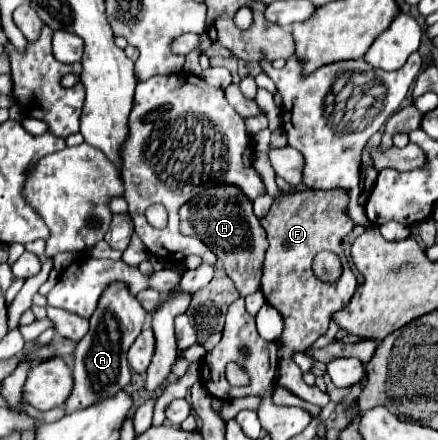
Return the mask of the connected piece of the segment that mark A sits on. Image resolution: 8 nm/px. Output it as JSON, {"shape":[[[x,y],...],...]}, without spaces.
{"shape":[[[111,282],[103,292],[97,310],[91,316],[91,328],[85,338],[77,344],[75,350],[75,366],[73,378],[75,386],[71,396],[65,402],[67,414],[73,410],[81,410],[91,406],[91,402],[99,402],[121,390],[131,380],[131,368],[127,364],[127,350],[143,330],[147,310],[139,304],[139,300],[127,290],[125,284]]]}

